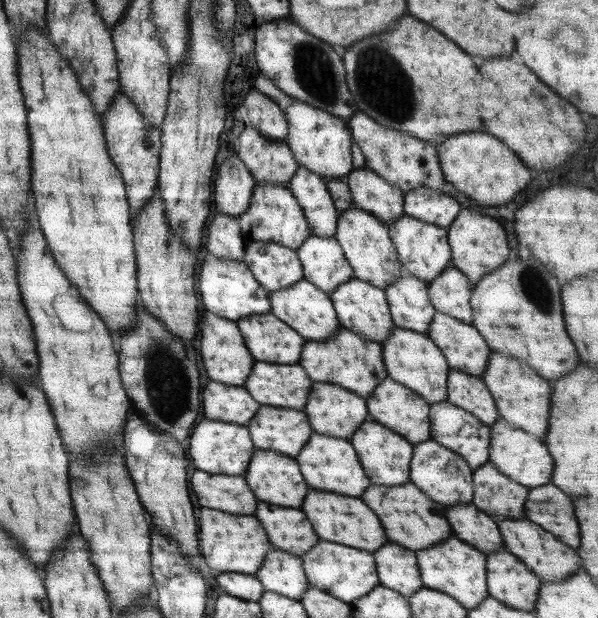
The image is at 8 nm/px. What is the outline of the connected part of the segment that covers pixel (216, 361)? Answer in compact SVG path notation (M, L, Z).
M202 311L202 316L199 321L198 336L201 337L199 351L201 363L209 380L223 385L243 387L255 362L245 347L243 338L239 335L239 328L233 321L217 317L208 311Z

